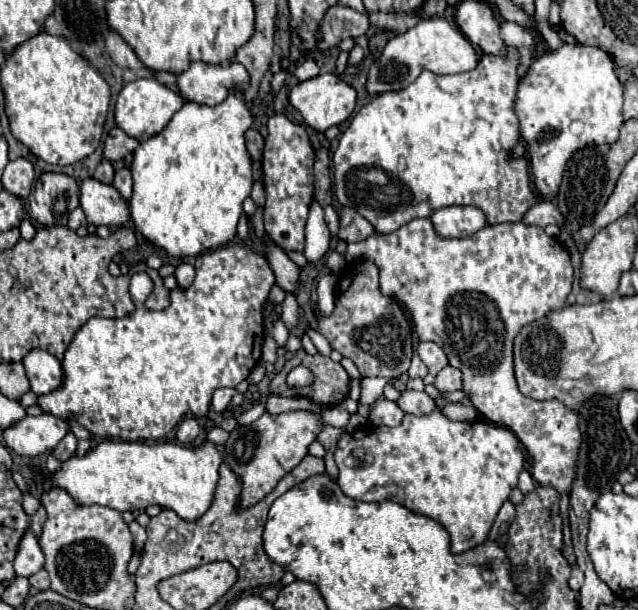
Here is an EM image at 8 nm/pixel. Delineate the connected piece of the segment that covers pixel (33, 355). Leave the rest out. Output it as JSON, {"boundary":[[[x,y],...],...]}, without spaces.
{"boundary":[[[31,349],[23,357],[23,367],[27,371],[27,379],[31,383],[31,391],[37,393],[37,395],[49,393],[49,391],[53,391],[53,389],[57,389],[61,385],[61,379],[63,379],[61,361],[55,359],[47,351]]]}

